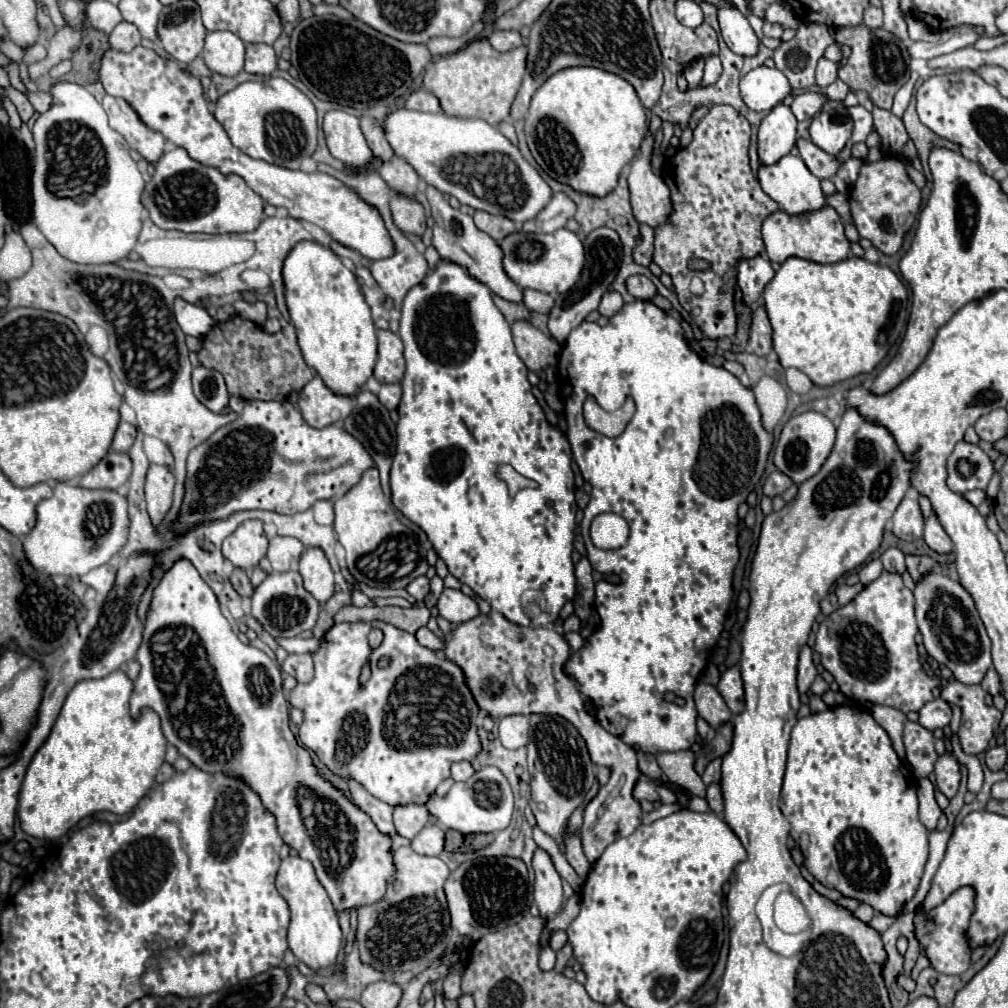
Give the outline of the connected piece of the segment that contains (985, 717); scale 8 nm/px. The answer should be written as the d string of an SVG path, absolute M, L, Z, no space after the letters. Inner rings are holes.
M951 680L945 688L941 688L941 698L961 706L963 718L959 726L959 742L963 752L981 754L987 750L989 740L999 726L1001 712L995 706L985 704L985 690L979 684L963 684L959 680Z

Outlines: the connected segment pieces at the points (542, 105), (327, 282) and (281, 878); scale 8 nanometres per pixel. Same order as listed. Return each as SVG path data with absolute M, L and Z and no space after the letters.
M593 66L563 68L549 76L545 84L533 94L529 114L525 118L527 144L537 164L557 182L569 184L575 190L587 192L591 196L605 196L611 192L611 188L615 188L621 168L627 166L639 152L645 130L645 108L635 88L625 78Z
M301 240L291 248L291 252L283 262L283 284L285 284L287 310L297 330L297 340L307 366L313 368L333 392L355 396L363 388L367 378L373 374L373 366L377 360L375 326L365 296L359 290L355 272L351 272L331 248L313 240Z
M297 854L287 856L281 862L277 874L277 890L287 900L291 910L291 926L289 926L289 948L297 956L297 960L305 962L311 970L333 968L343 946L343 932L339 928L339 918L333 908L331 898L315 876L315 868L309 860L299 858Z

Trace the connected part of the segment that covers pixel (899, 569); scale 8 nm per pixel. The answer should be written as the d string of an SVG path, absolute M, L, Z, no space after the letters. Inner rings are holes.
M889 548L883 552L881 562L885 566L887 572L895 572L895 574L903 574L905 572L905 554L899 548Z

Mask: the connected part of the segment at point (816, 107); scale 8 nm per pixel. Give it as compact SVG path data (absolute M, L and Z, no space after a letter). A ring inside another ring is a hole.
M807 90L795 96L791 110L797 116L797 120L811 120L827 102L827 96L823 92L815 92L815 90Z

